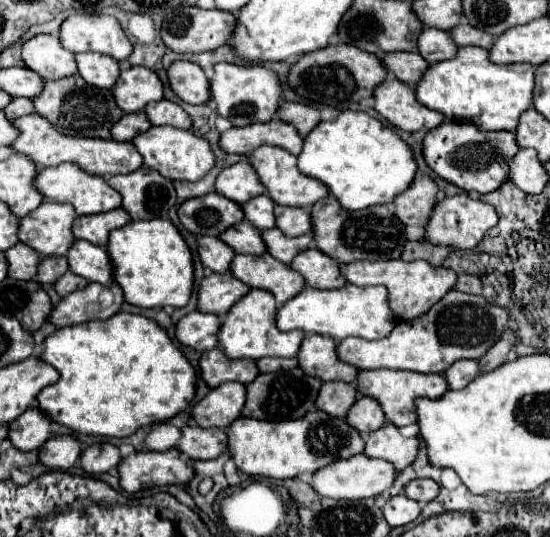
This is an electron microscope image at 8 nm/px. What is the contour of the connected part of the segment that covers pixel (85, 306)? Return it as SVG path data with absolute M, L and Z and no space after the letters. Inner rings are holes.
M90 283L86 289L78 289L62 298L58 307L50 313L48 321L52 321L57 328L66 327L66 325L78 325L86 323L92 319L108 319L114 313L120 311L124 303L124 293L120 285L100 285L100 283ZM112 291L114 301L110 307L100 307L100 293Z

